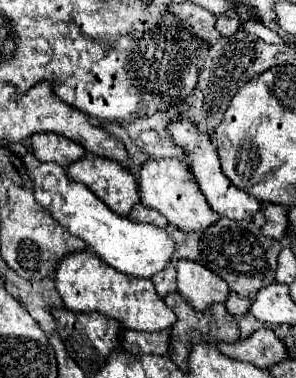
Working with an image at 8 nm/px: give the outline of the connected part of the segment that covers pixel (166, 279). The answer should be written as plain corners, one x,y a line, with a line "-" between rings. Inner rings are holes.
169,264
163,272
155,274
151,278
151,282
155,284
155,292
159,298
165,298
167,294
173,294
177,292
177,284
175,284
175,266

